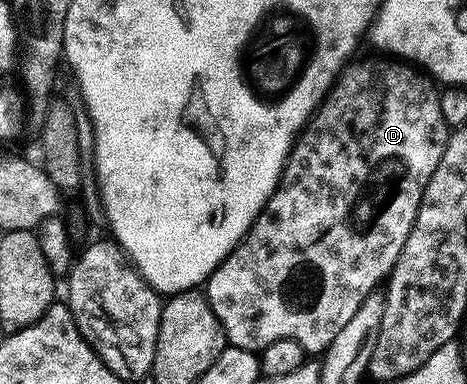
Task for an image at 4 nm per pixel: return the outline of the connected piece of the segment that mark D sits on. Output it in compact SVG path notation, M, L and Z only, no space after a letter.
M391 58L379 59L383 60L363 60L360 64L348 63L335 77L335 83L331 85L323 101L303 125L302 131L295 137L291 150L287 153L287 161L283 163L279 182L273 194L267 199L267 207L251 223L251 231L207 277L205 281L207 304L211 307L217 322L223 327L223 335L230 347L244 348L258 353L281 338L293 338L303 347L304 353L323 354L333 342L333 338L337 338L341 326L345 326L345 322L349 322L349 318L357 314L361 304L378 289L375 287L378 284L380 287L390 276L405 246L405 238L409 238L409 230L417 218L417 210L421 206L425 186L429 178L433 178L433 170L437 170L441 162L441 154L443 147L447 145L449 129L441 114L440 93L435 92L436 85L418 67L406 62L396 62Z

